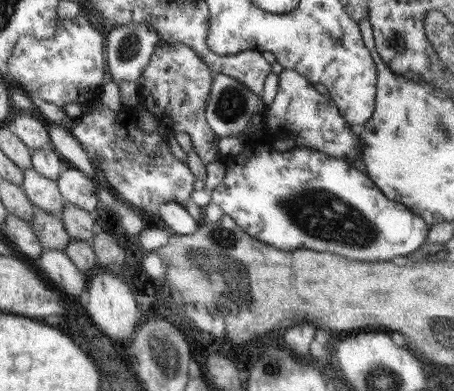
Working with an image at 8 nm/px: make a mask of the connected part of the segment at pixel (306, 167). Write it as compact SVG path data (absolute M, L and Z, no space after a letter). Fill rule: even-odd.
M247 137L245 149L237 155L228 156L225 159L227 169L223 181L215 189L212 189L210 203L220 206L222 213L231 216L236 224L251 237L258 239L261 243L272 245L277 249L291 251L293 249L312 249L313 251L321 251L321 253L335 253L341 257L349 257L353 261L392 261L394 257L399 255L409 256L412 252L416 252L427 241L427 233L431 226L425 223L421 215L417 215L406 205L391 201L377 187L376 182L363 171L355 168L355 165L343 161L341 158L329 157L329 154L321 153L315 149L307 149L307 147L296 147L286 149L280 144L264 143L259 138Z

